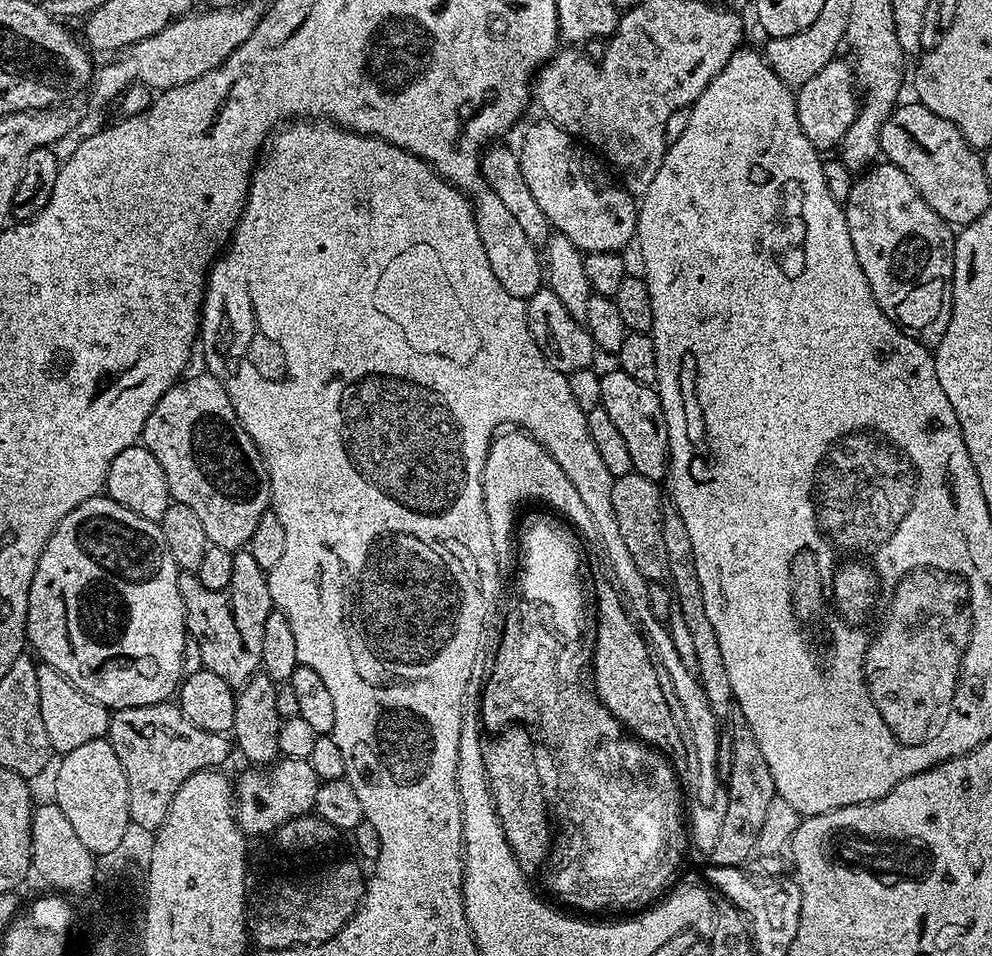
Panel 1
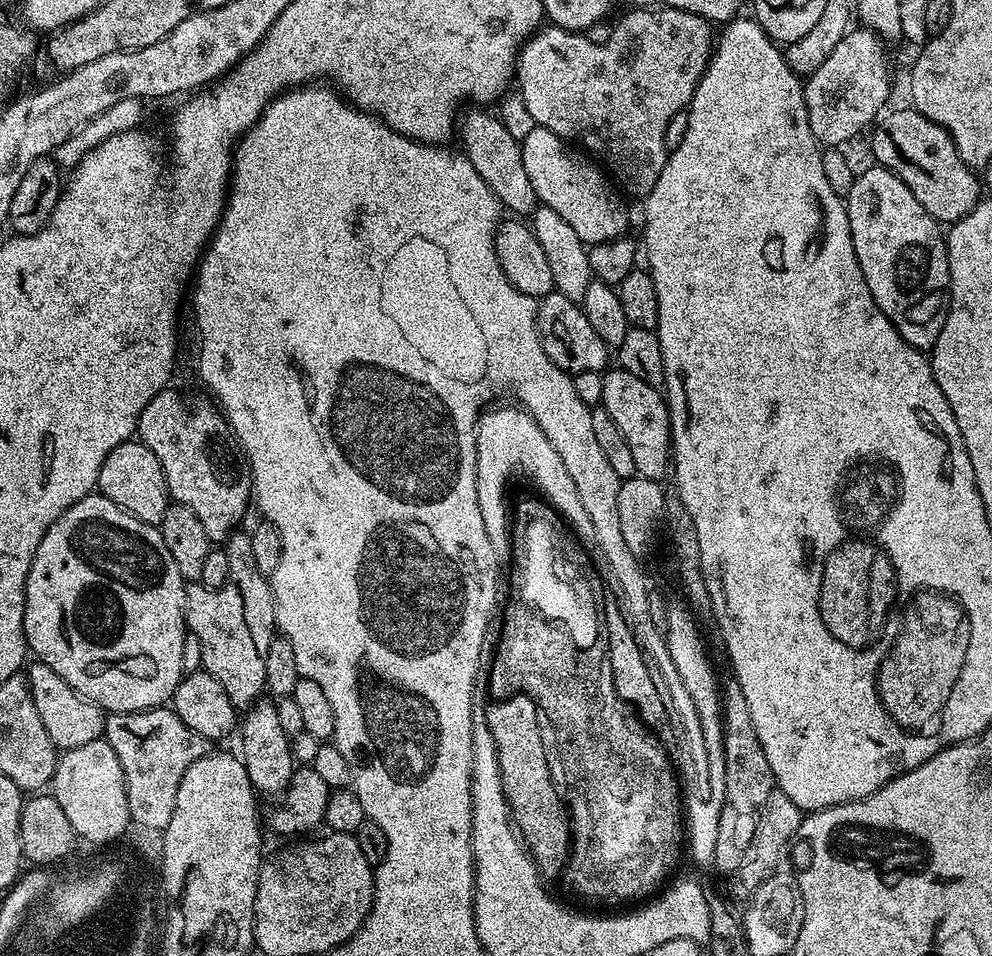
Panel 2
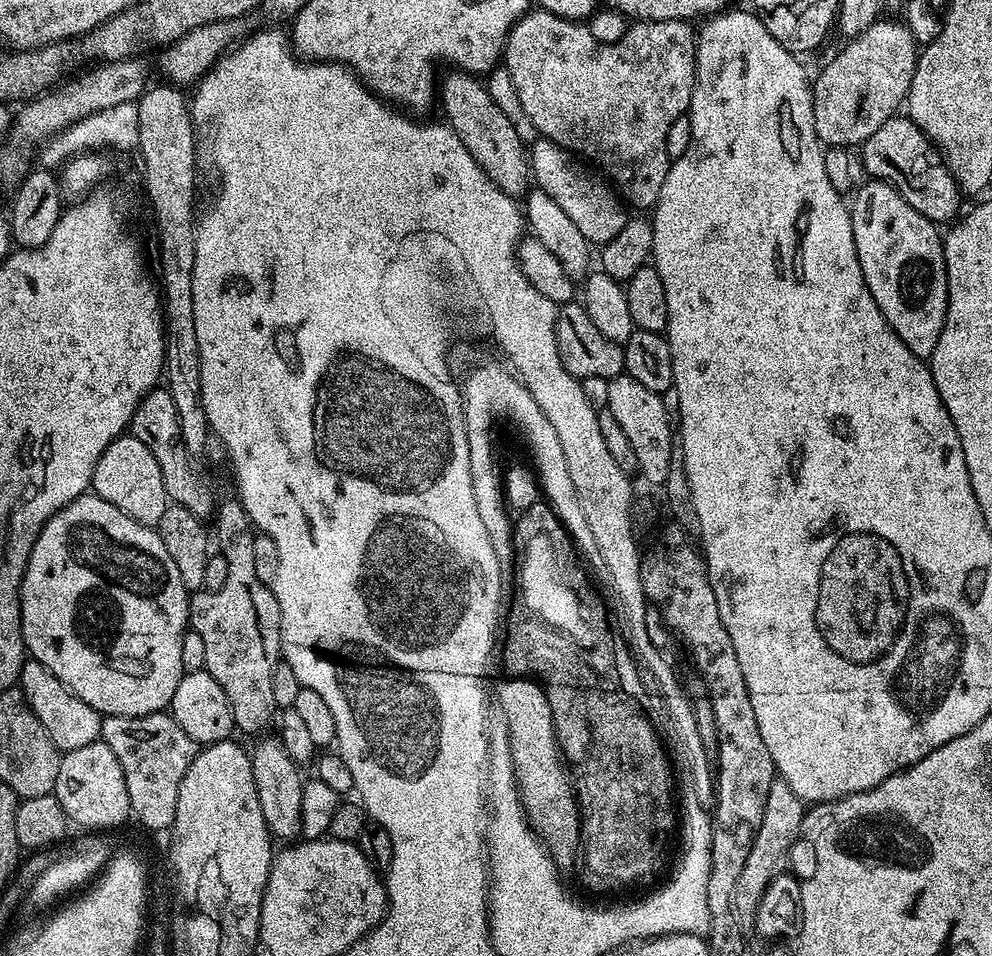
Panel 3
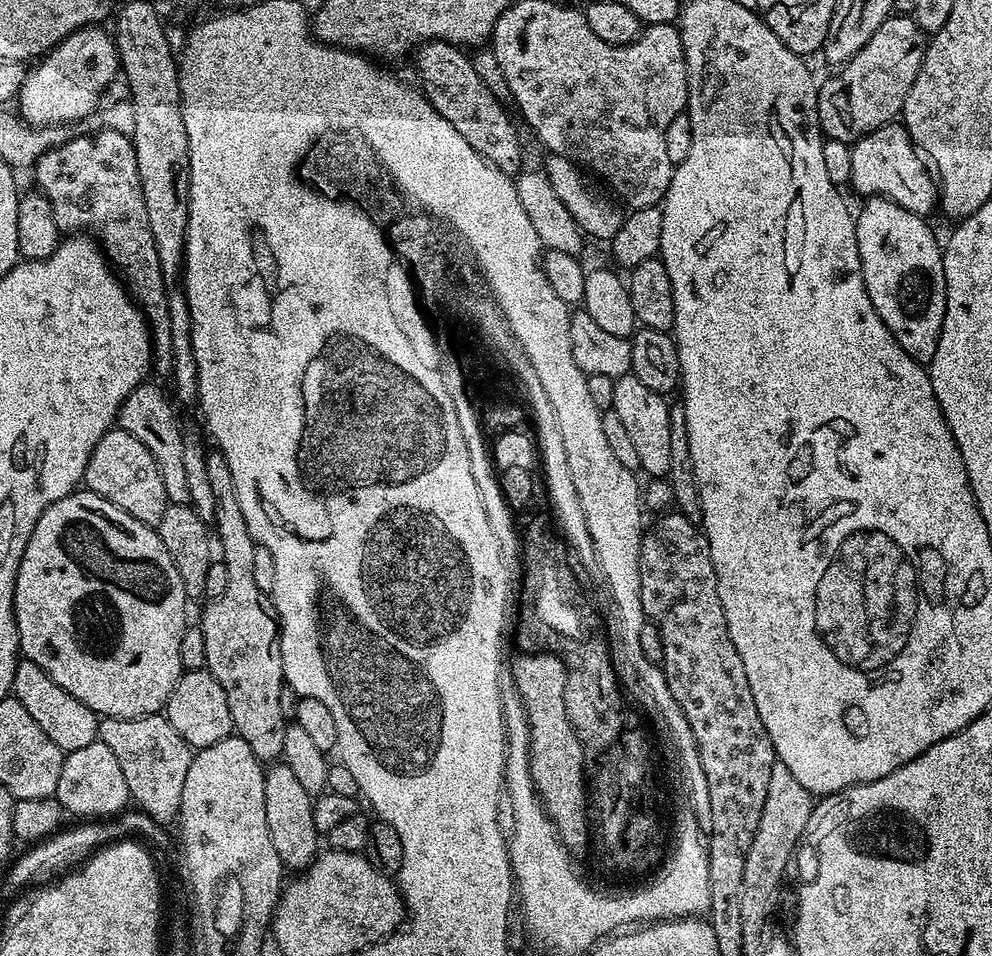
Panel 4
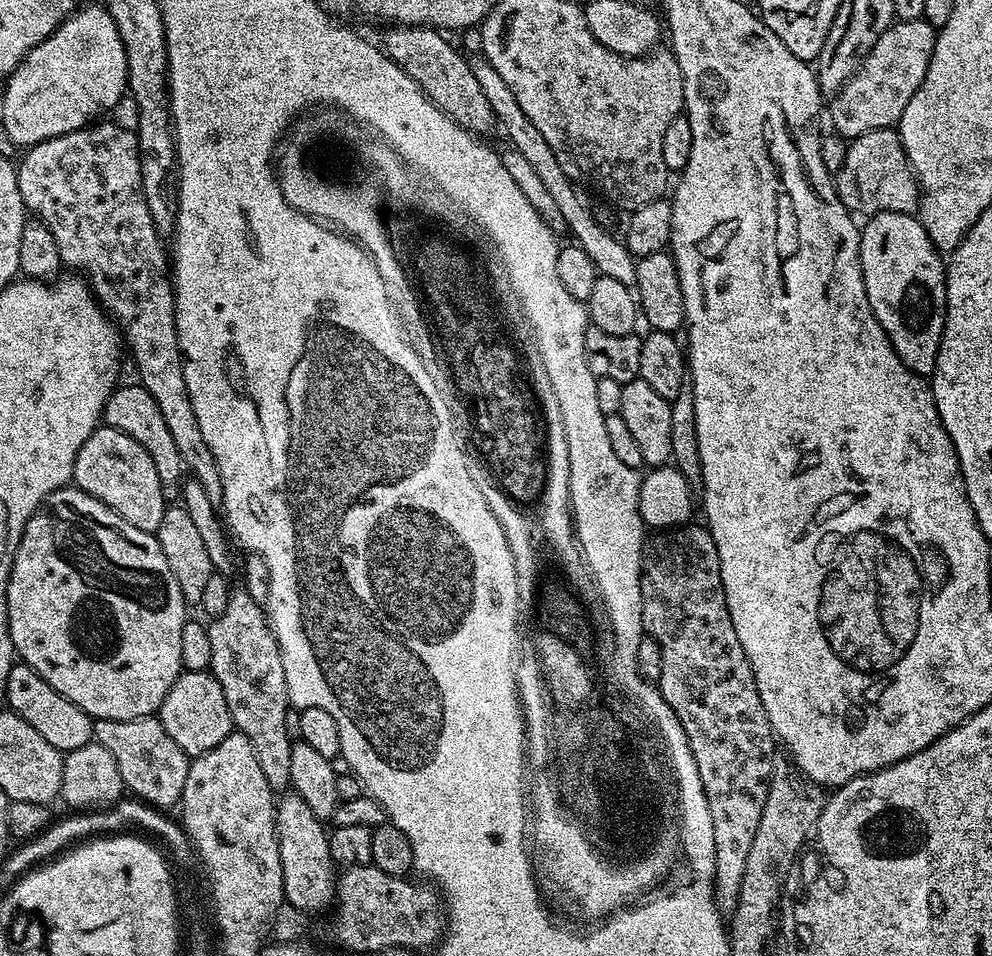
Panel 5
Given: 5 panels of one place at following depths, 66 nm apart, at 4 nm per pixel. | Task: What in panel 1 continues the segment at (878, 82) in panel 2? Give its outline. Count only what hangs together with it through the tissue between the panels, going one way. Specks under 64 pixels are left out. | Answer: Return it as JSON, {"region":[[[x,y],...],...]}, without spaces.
{"region":[[[843,58],[831,60],[810,82],[806,82],[795,93],[798,110],[798,126],[802,126],[802,134],[810,138],[810,142],[818,150],[835,149],[840,140],[850,130],[858,111],[858,85],[854,79],[854,68]]]}

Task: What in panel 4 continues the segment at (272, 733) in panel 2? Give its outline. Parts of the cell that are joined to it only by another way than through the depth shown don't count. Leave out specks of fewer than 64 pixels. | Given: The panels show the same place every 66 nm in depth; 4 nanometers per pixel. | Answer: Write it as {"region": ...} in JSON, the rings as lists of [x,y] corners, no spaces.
{"region":[[[276,762],[265,771],[266,826],[270,826],[270,842],[278,850],[278,858],[288,870],[303,870],[316,859],[316,823],[314,822],[314,796],[298,782],[298,777],[283,762]]]}

